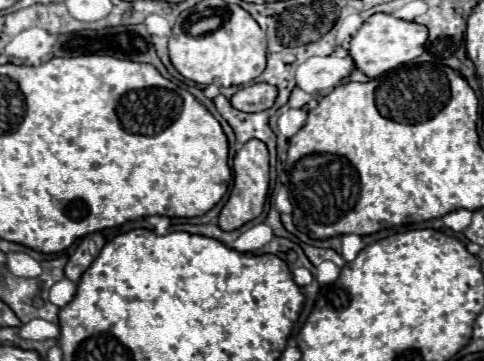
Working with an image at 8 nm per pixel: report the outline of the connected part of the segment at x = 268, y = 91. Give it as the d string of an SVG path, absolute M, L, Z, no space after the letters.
M254 83L242 87L236 95L232 95L230 103L238 111L246 113L256 113L256 111L266 111L276 103L278 89L270 83Z

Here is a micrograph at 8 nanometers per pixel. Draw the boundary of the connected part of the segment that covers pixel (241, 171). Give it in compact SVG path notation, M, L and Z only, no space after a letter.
M250 139L244 143L244 147L234 157L234 187L230 193L228 203L224 205L220 213L220 229L222 231L234 231L248 221L256 219L264 211L264 203L268 197L268 149L262 141Z

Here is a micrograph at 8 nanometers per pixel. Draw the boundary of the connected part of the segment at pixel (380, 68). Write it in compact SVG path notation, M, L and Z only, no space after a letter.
M376 13L376 15L368 17L364 21L364 25L358 29L358 33L352 37L348 53L364 75L368 75L370 79L376 79L382 73L422 55L426 39L428 39L428 29L424 25L418 25L412 21L402 21L402 19L396 19L394 15L386 15L386 13Z

